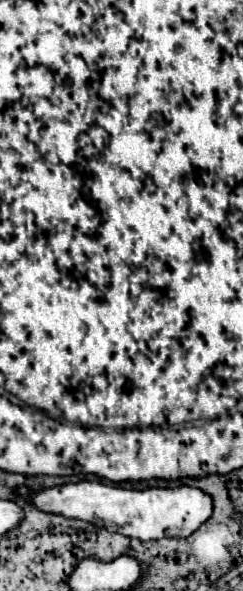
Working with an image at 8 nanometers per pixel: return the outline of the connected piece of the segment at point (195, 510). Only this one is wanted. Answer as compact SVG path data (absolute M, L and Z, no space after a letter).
M79 481L33 495L33 501L43 511L61 513L71 519L83 519L97 527L123 533L137 539L163 539L163 537L189 537L199 525L213 515L213 497L199 487L151 487L151 489L125 489L109 487L97 481Z

